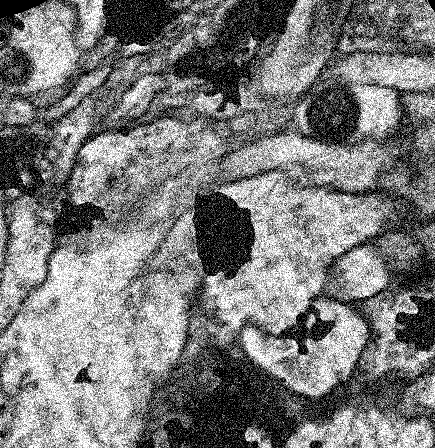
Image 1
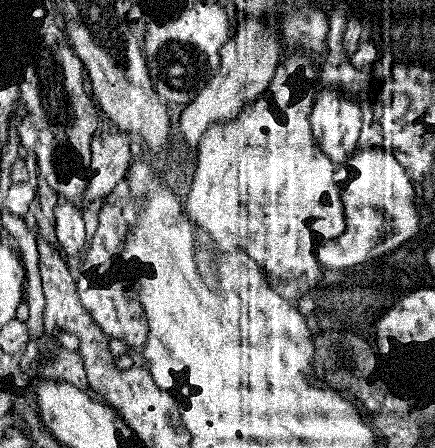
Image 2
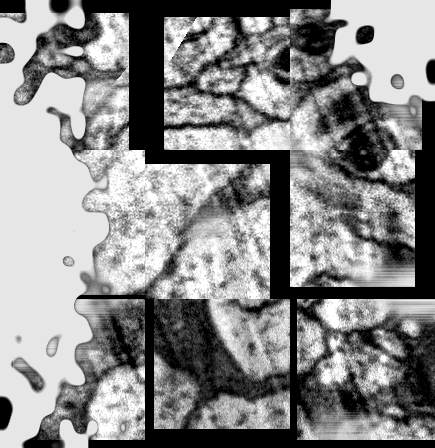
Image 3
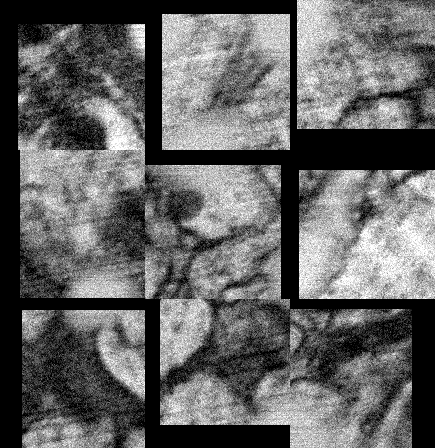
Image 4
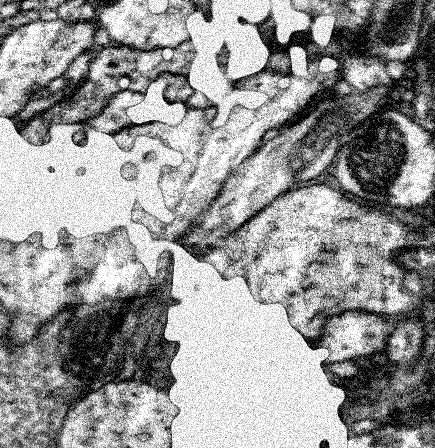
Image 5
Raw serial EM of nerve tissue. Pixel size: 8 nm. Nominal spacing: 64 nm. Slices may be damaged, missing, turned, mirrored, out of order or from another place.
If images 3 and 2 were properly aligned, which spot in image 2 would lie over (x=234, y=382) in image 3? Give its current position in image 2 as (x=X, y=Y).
(x=412, y=245)

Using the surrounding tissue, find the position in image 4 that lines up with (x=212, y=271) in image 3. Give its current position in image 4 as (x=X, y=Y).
(x=252, y=138)

